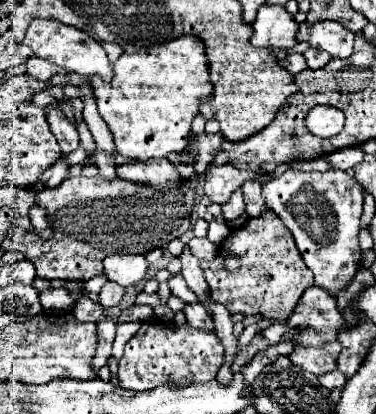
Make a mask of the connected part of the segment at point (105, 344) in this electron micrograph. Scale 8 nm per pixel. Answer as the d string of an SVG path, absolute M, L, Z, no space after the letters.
M102 320L98 322L98 348L92 360L92 368L98 372L102 366L106 366L106 360L112 352L112 342L114 342L114 332L116 324L112 320Z

